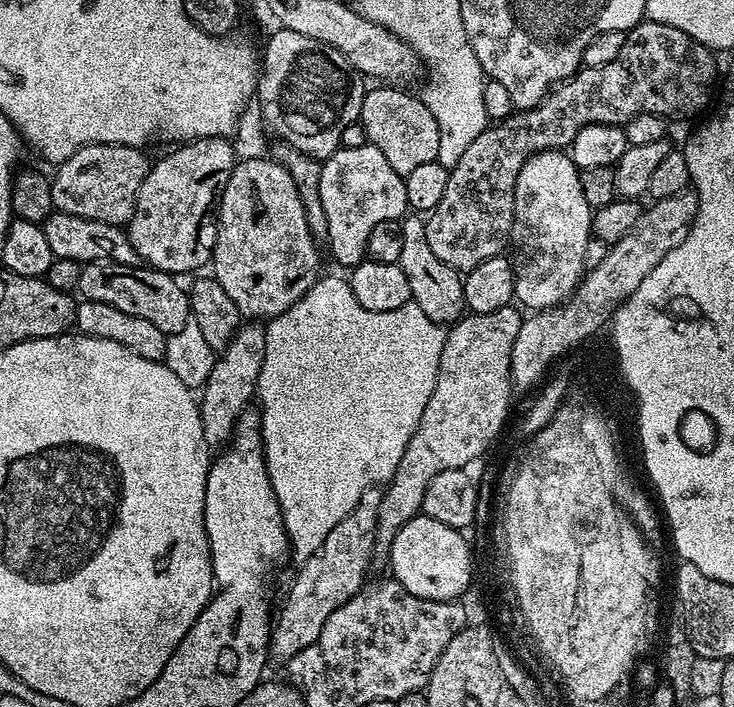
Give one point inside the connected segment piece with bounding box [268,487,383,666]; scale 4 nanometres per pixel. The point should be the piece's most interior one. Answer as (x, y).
(335, 573)

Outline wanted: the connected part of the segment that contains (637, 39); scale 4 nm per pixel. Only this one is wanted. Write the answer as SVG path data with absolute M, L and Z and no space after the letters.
M643 19L635 28L627 29L624 37L624 45L618 54L618 58L614 62L606 62L606 66L598 66L597 68L581 67L579 72L568 80L563 80L561 84L557 84L542 102L538 102L533 108L525 108L523 110L513 111L511 116L493 123L485 132L478 134L478 138L474 138L474 142L470 142L470 146L464 153L462 158L458 158L458 162L448 173L448 181L446 182L446 190L442 194L442 199L438 201L438 206L434 206L432 212L427 213L424 225L426 226L426 239L430 241L430 250L434 250L434 255L442 262L446 262L446 266L456 269L461 274L467 274L470 270L474 270L474 266L478 266L478 262L486 262L486 258L494 258L501 255L510 244L512 235L512 219L514 218L514 186L518 182L518 170L522 170L522 166L534 154L539 152L547 152L549 150L564 150L574 142L574 136L578 134L584 126L591 124L619 124L621 126L630 122L630 118L634 118L638 114L658 114L665 118L673 118L672 116L696 116L708 104L708 99L712 96L712 87L716 84L716 60L713 49L702 46L694 38L690 38L690 34L682 34L682 30L674 30L674 26L666 26L662 22L654 22L650 19Z

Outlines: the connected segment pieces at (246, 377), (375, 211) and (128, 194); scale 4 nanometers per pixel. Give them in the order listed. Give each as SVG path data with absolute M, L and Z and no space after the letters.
M254 322L241 325L234 338L215 359L209 377L202 388L200 396L203 422L203 437L210 448L227 445L235 433L236 421L255 397L258 374L261 373L262 361L265 358L264 328Z
M366 143L353 148L337 148L336 153L320 166L320 193L322 194L322 210L326 210L326 226L328 227L327 247L332 247L332 256L345 270L351 270L365 259L368 251L370 230L378 226L378 222L400 220L409 211L406 202L406 186L404 177L398 175L394 166L386 162L382 150L378 146Z
M91 144L80 148L66 162L62 162L51 173L52 181L52 206L55 211L72 214L78 218L90 218L94 222L107 224L127 225L128 219L136 209L138 190L146 178L150 167L150 160L144 157L145 153L138 148L122 146L121 144Z

